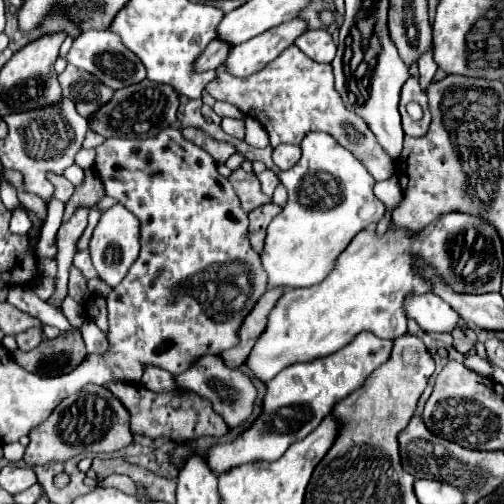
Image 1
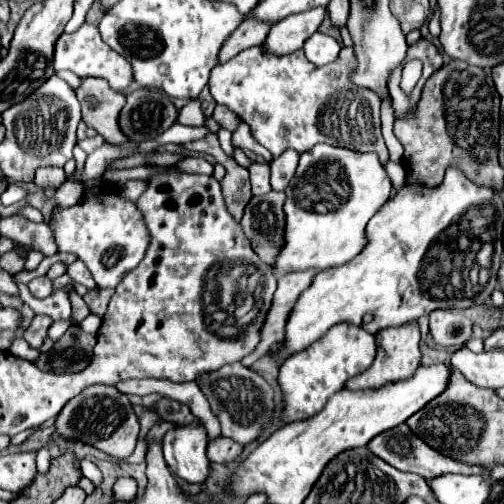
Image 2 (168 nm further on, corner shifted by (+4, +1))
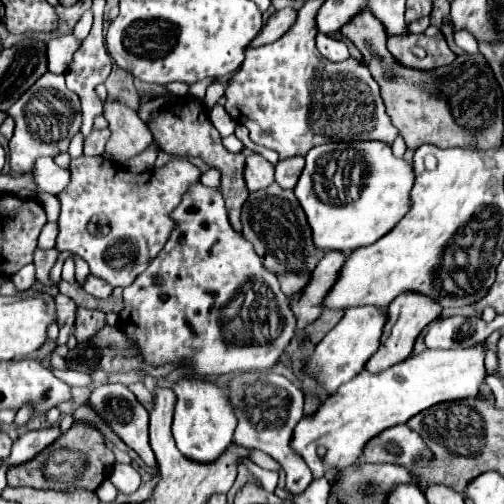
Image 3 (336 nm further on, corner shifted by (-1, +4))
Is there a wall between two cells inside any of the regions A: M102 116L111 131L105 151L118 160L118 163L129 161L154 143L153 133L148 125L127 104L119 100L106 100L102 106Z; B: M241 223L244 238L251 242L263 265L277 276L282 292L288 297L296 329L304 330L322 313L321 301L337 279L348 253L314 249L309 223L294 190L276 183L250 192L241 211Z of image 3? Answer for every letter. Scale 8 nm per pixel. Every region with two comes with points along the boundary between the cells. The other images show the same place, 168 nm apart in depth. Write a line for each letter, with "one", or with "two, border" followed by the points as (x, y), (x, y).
A: one
B: two, border (323, 252), (309, 272), (309, 279), (295, 294), (288, 297)

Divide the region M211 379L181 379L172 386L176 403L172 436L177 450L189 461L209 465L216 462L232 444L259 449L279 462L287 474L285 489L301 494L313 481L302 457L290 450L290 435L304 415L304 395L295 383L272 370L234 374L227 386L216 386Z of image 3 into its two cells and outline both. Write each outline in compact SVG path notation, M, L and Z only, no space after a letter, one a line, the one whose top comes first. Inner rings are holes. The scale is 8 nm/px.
M272 370L236 373L226 388L237 419L232 443L269 454L287 474L285 489L290 494L301 494L313 481L312 472L302 457L289 447L290 435L294 435L294 427L304 415L304 395L301 389Z
M181 379L172 386L176 403L172 417L172 436L177 450L189 461L209 465L232 446L237 419L228 399L226 386L216 386L211 379Z

